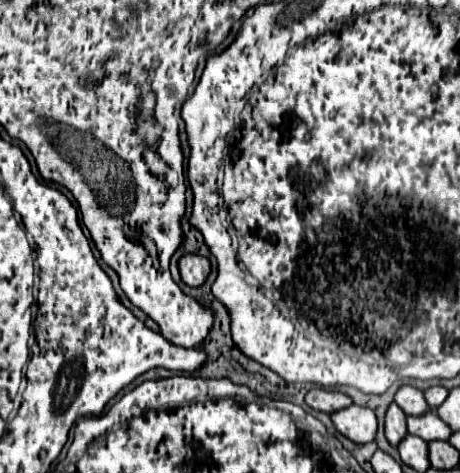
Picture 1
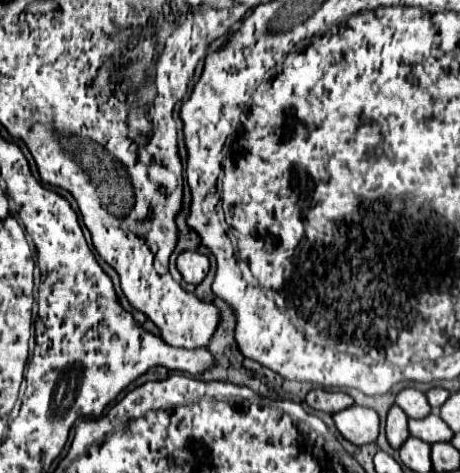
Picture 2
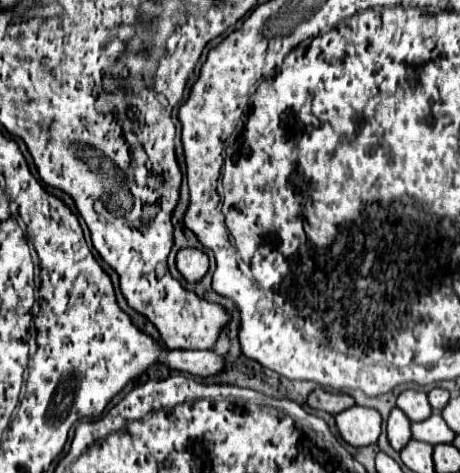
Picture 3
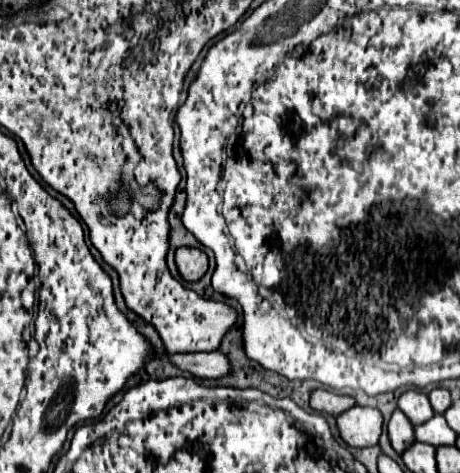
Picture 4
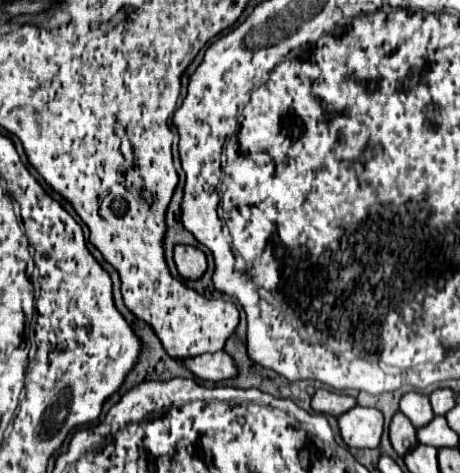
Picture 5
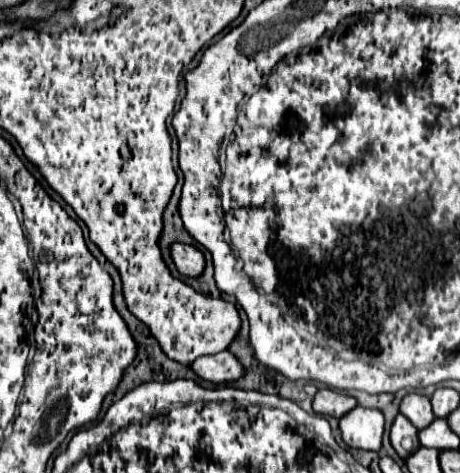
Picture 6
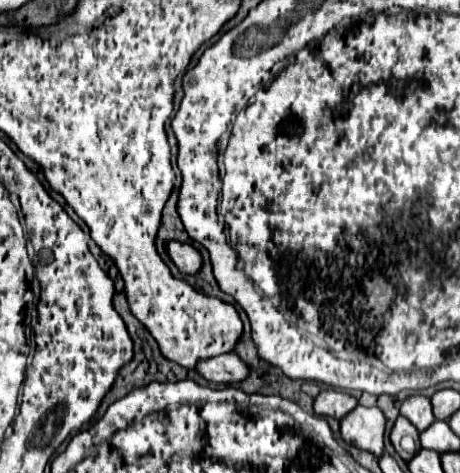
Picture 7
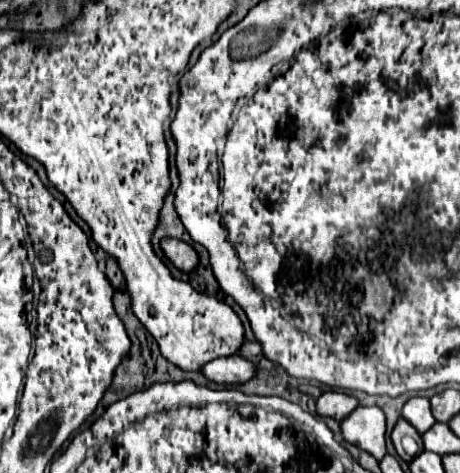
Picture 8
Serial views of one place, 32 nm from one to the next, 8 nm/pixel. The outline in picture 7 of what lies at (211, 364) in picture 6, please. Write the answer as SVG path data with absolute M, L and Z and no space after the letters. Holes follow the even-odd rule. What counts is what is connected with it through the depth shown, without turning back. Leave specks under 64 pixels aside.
M236 354L228 356L216 356L212 360L204 360L200 368L196 368L206 380L216 382L216 384L232 384L232 382L242 382L248 378L250 368L246 362L242 362Z

